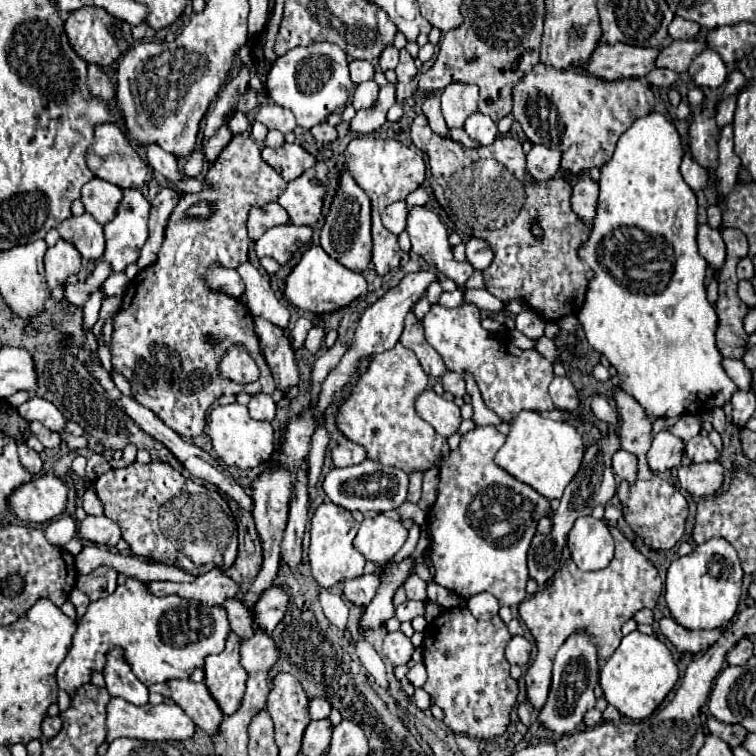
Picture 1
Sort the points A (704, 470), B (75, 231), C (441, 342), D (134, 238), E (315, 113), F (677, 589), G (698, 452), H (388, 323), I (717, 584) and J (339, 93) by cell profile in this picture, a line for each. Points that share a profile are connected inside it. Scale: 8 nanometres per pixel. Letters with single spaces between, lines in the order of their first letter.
A
B
C
D
E J
F I
G
H

